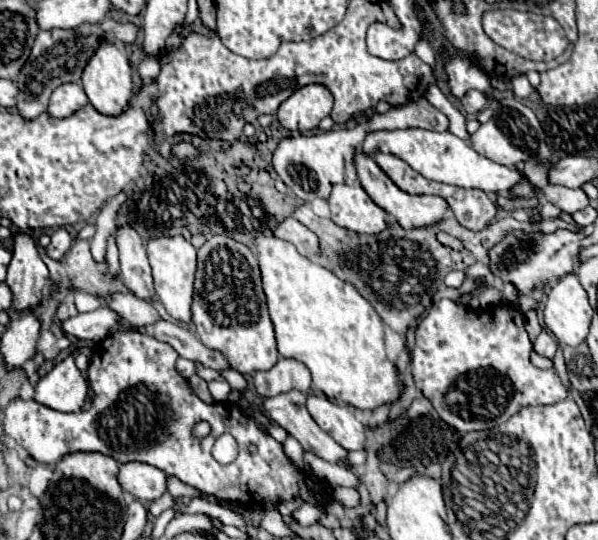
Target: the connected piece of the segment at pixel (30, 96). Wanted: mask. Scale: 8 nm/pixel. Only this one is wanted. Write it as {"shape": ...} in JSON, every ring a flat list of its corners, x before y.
{"shape":[[106,19,98,25,80,25,80,29,66,29,66,31,52,29,52,31,40,31,36,35,30,57,22,65,16,77,16,87,18,87,16,109,22,119,30,121,36,119,40,113,44,113,48,107,48,97,58,85,66,81,80,81,80,71,88,63,88,57,92,57,92,53,96,51,96,45,104,33,108,33,108,37,112,39,118,39,120,43,134,43,138,29,132,23,118,23]]}

